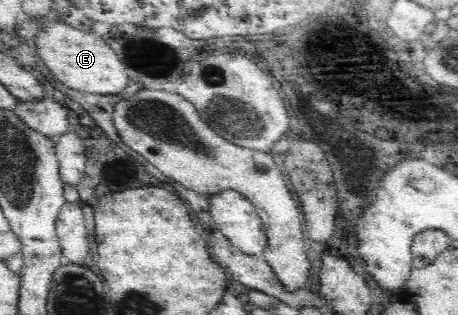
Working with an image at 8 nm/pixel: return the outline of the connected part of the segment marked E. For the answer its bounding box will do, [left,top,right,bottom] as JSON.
[35,21,130,95]

